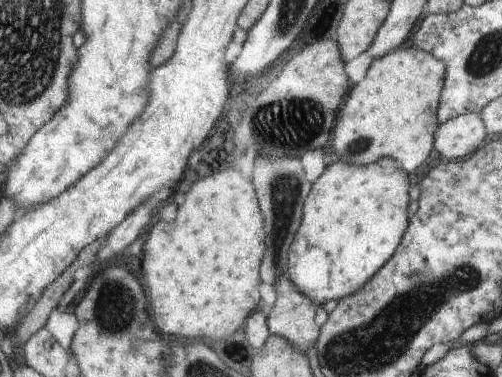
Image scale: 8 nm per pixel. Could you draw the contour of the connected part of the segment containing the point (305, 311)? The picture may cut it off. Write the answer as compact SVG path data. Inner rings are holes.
M284 270L284 274L279 277L279 280L276 281L274 286L276 290L276 301L273 304L270 314L267 315L268 329L272 334L286 338L297 350L306 354L306 350L316 343L321 332L321 327L318 326L314 320L317 305L312 300L309 300L309 297L306 297L306 295L290 281L290 278L286 275L286 270Z

